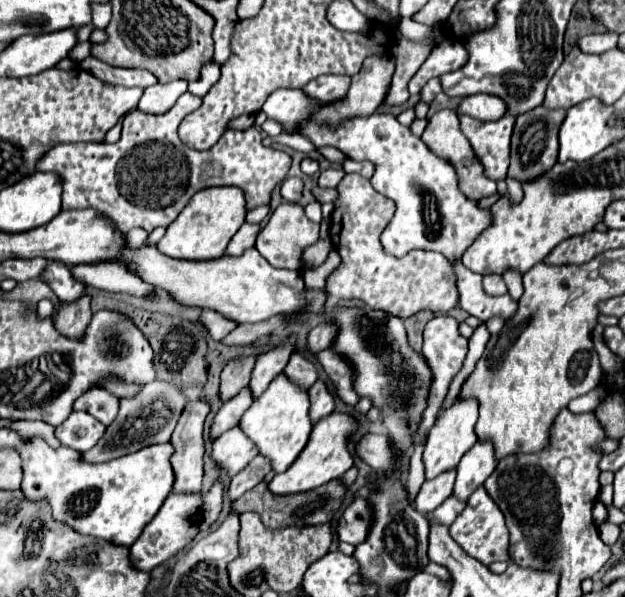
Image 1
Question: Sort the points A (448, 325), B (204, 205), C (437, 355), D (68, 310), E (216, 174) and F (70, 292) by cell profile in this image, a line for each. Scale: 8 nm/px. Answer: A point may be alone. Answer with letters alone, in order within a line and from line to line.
A C
B
D
E
F

